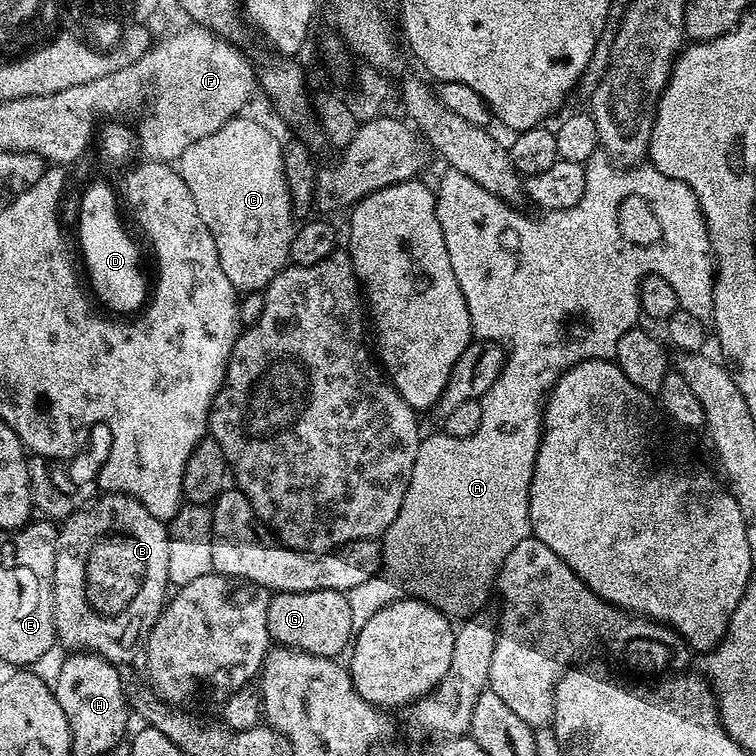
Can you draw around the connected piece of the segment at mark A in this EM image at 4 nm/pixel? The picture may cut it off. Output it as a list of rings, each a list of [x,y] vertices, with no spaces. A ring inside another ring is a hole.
[[[597,154],[586,165],[586,191],[578,206],[570,206],[570,210],[544,212],[541,220],[535,220],[524,212],[519,212],[509,201],[500,200],[490,190],[484,190],[474,182],[474,178],[466,178],[458,170],[448,168],[441,178],[440,185],[435,185],[436,213],[442,226],[442,238],[446,238],[446,254],[450,254],[450,266],[454,266],[454,278],[458,278],[458,286],[466,298],[466,306],[470,314],[473,333],[484,342],[505,342],[506,359],[504,369],[498,374],[494,386],[480,400],[482,406],[482,426],[470,438],[454,438],[437,434],[425,435],[420,441],[418,458],[414,458],[414,470],[410,474],[410,486],[406,486],[406,498],[402,498],[402,510],[398,510],[398,518],[384,533],[382,547],[384,561],[380,573],[370,582],[362,582],[362,586],[354,586],[347,592],[350,602],[350,614],[354,614],[354,625],[359,626],[370,622],[382,606],[393,604],[399,600],[421,600],[434,606],[442,615],[463,622],[479,613],[480,608],[488,600],[488,587],[497,583],[506,561],[512,551],[518,548],[523,540],[529,539],[530,525],[528,523],[528,491],[534,474],[534,462],[540,445],[540,433],[544,430],[544,401],[556,379],[568,368],[574,367],[583,360],[612,360],[616,355],[618,338],[626,334],[626,330],[637,327],[641,319],[640,283],[644,277],[654,275],[666,278],[670,286],[674,286],[674,294],[680,299],[680,306],[687,308],[694,318],[705,322],[712,318],[712,286],[714,283],[714,253],[712,243],[708,241],[708,226],[704,223],[704,215],[700,212],[700,203],[692,193],[692,188],[666,174],[662,174],[651,163],[644,162],[639,166],[617,166],[607,155]]]

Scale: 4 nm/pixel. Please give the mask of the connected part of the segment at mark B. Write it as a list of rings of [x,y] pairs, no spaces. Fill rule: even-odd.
[[[104,494],[99,497],[97,504],[89,503],[81,507],[80,511],[69,516],[59,525],[56,538],[56,561],[54,562],[54,626],[56,627],[56,639],[61,645],[65,644],[72,652],[92,652],[95,656],[106,658],[117,666],[125,666],[136,655],[145,651],[150,630],[156,624],[156,619],[165,606],[170,596],[168,583],[168,571],[170,570],[170,542],[168,541],[168,529],[165,521],[154,518],[146,506],[142,506],[131,496],[119,494]]]

